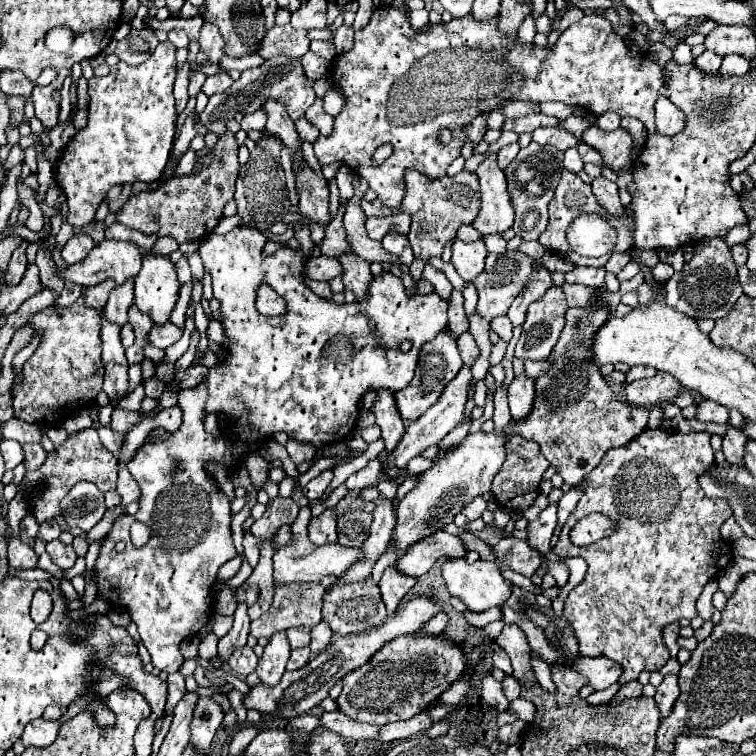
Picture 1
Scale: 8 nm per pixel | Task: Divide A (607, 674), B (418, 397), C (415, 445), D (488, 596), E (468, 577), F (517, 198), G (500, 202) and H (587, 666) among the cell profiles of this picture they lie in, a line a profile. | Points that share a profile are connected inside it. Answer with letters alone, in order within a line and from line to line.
A H
B
C
D E
F
G

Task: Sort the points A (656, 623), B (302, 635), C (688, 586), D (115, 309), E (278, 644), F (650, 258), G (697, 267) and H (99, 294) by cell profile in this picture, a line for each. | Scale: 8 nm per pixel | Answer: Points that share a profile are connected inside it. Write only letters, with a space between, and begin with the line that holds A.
A C
B
D
E
F
G
H

